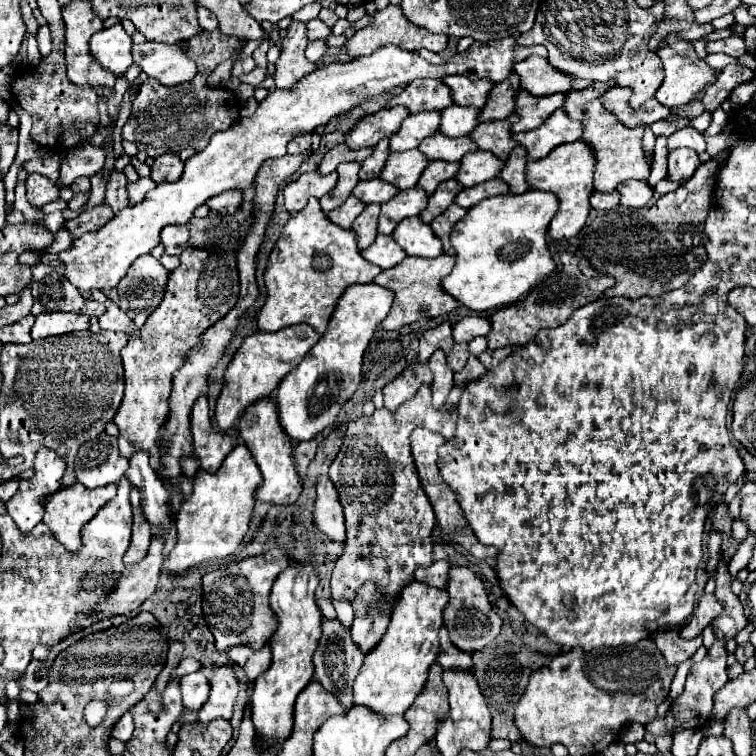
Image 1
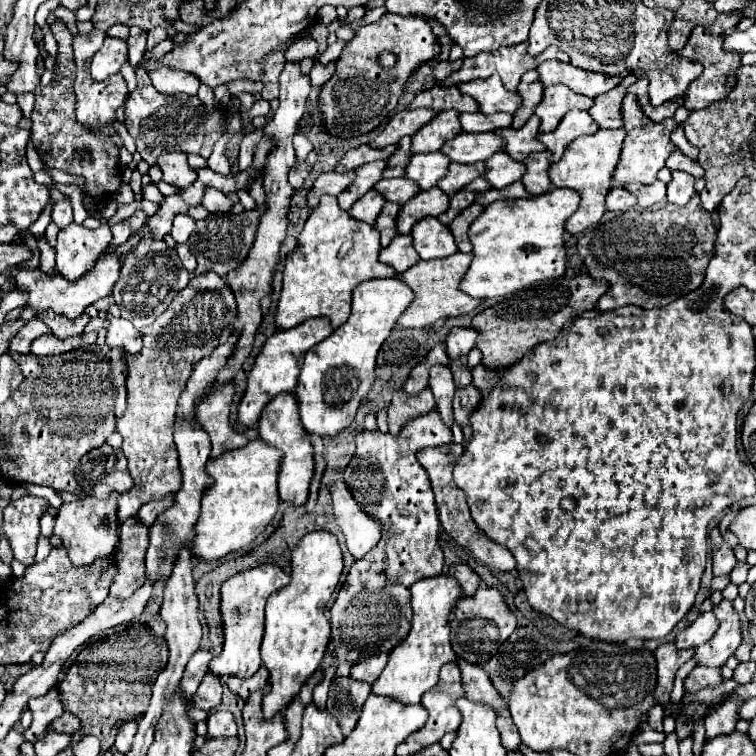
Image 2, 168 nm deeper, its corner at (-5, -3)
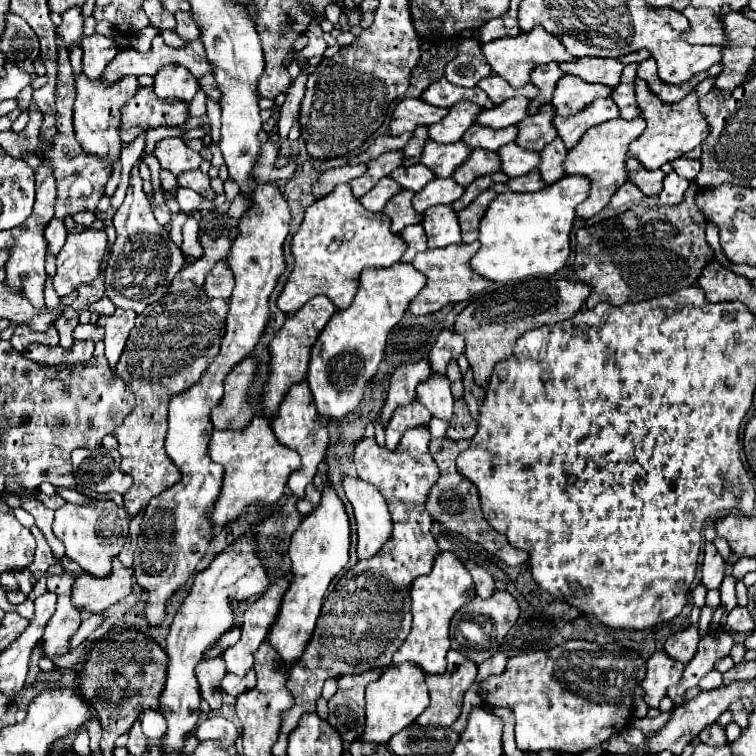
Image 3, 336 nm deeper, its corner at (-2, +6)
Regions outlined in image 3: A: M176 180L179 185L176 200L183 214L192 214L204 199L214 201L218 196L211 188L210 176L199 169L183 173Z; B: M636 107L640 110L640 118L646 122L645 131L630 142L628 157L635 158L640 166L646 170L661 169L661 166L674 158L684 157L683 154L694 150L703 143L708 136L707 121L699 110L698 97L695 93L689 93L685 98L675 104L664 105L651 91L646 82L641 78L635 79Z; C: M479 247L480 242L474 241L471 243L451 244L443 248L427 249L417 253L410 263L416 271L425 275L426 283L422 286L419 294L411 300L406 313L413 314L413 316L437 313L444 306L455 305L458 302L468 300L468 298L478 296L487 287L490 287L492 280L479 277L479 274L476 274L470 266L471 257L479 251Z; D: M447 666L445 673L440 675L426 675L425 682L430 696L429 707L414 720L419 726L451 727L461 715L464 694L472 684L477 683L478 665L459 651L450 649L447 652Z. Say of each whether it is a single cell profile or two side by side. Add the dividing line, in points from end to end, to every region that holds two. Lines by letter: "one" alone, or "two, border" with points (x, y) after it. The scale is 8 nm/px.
A: two, border (179, 187), (194, 189), (203, 199)
B: one
C: one
D: one

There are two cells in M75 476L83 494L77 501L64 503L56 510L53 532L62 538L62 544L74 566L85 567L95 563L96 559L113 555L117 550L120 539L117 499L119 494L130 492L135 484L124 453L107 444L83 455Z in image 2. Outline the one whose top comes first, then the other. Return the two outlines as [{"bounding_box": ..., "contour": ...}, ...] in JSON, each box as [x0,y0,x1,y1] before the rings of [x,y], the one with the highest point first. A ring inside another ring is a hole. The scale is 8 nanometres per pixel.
[{"bounding_box":[75,444,135,500],"contour":[[[107,444],[83,455],[75,476],[83,494],[97,499],[104,500],[111,494],[126,494],[135,487],[124,453]]]},{"bounding_box":[53,494,120,566],"contour":[[[82,494],[80,499],[62,504],[54,513],[56,522],[53,532],[62,538],[62,544],[74,566],[90,566],[96,559],[109,557],[117,550],[120,539],[118,497],[119,494],[111,494],[103,500],[93,495]]]}]

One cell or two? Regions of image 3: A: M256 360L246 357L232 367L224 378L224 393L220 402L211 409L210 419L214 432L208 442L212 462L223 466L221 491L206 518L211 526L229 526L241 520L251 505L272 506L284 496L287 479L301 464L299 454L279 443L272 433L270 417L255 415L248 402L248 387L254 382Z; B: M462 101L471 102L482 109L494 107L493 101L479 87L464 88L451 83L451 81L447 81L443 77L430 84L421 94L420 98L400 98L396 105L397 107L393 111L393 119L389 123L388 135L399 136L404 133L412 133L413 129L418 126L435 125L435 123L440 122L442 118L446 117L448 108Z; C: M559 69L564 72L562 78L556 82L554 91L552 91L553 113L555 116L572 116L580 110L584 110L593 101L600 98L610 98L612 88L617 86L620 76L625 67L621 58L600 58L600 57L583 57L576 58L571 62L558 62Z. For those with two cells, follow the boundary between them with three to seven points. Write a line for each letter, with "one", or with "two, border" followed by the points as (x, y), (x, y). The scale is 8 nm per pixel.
A: two, border (254, 414), (242, 429), (214, 430)
B: two, border (419, 99), (433, 105), (447, 109)
C: two, border (564, 75), (570, 74), (584, 81), (602, 83), (611, 88)

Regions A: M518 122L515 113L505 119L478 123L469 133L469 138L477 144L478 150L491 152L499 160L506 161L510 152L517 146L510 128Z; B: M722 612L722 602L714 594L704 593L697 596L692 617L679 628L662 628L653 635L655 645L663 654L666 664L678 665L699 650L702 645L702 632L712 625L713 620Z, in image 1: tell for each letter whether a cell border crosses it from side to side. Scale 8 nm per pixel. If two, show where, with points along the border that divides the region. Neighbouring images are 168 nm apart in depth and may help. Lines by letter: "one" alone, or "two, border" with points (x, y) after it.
A: one
B: two, border (678, 628), (677, 630), (686, 638), (700, 635)

